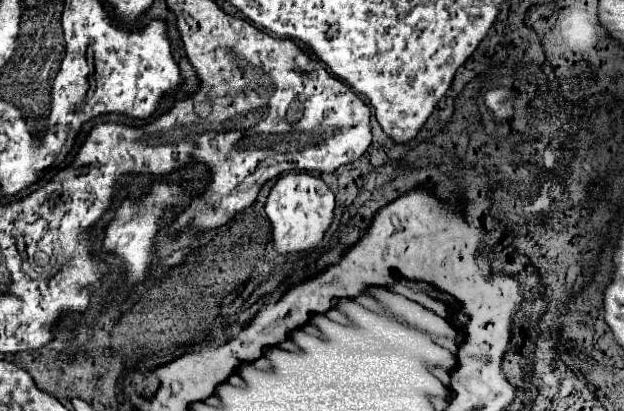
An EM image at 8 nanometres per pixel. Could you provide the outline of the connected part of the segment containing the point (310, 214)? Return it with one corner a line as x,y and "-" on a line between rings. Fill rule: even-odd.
287,173
279,177
265,205
265,213
273,229
271,231
273,249
279,255
287,255
317,247
325,231
331,227
333,211
335,211
335,195
319,177
313,177
309,173

